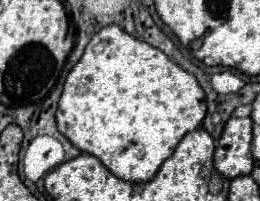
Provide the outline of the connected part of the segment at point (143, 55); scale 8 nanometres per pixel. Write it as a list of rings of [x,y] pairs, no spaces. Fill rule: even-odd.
[[[107,25],[103,27],[97,35],[93,35],[93,39],[87,43],[87,49],[81,57],[81,61],[73,67],[73,71],[67,75],[67,81],[65,81],[65,89],[63,89],[63,95],[59,99],[59,109],[57,109],[57,129],[83,153],[89,153],[93,157],[97,157],[115,177],[123,179],[123,181],[131,181],[131,183],[141,183],[141,181],[151,181],[159,167],[163,165],[165,159],[169,159],[175,151],[175,147],[179,145],[179,141],[189,133],[189,131],[195,131],[201,127],[203,119],[205,119],[205,113],[207,113],[207,103],[205,103],[205,93],[201,89],[201,85],[197,83],[197,79],[183,71],[177,63],[173,63],[163,51],[151,47],[149,43],[145,41],[139,41],[135,37],[131,37],[129,33],[125,33],[121,27],[117,25]]]

